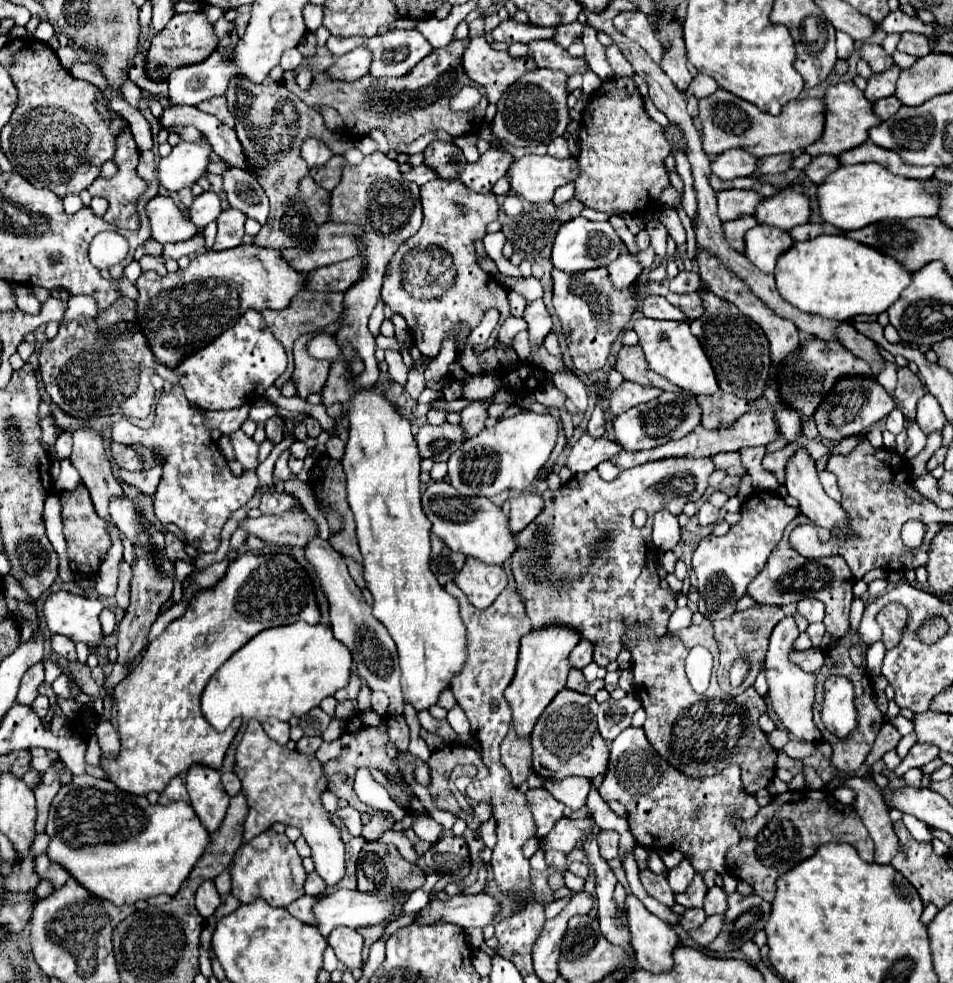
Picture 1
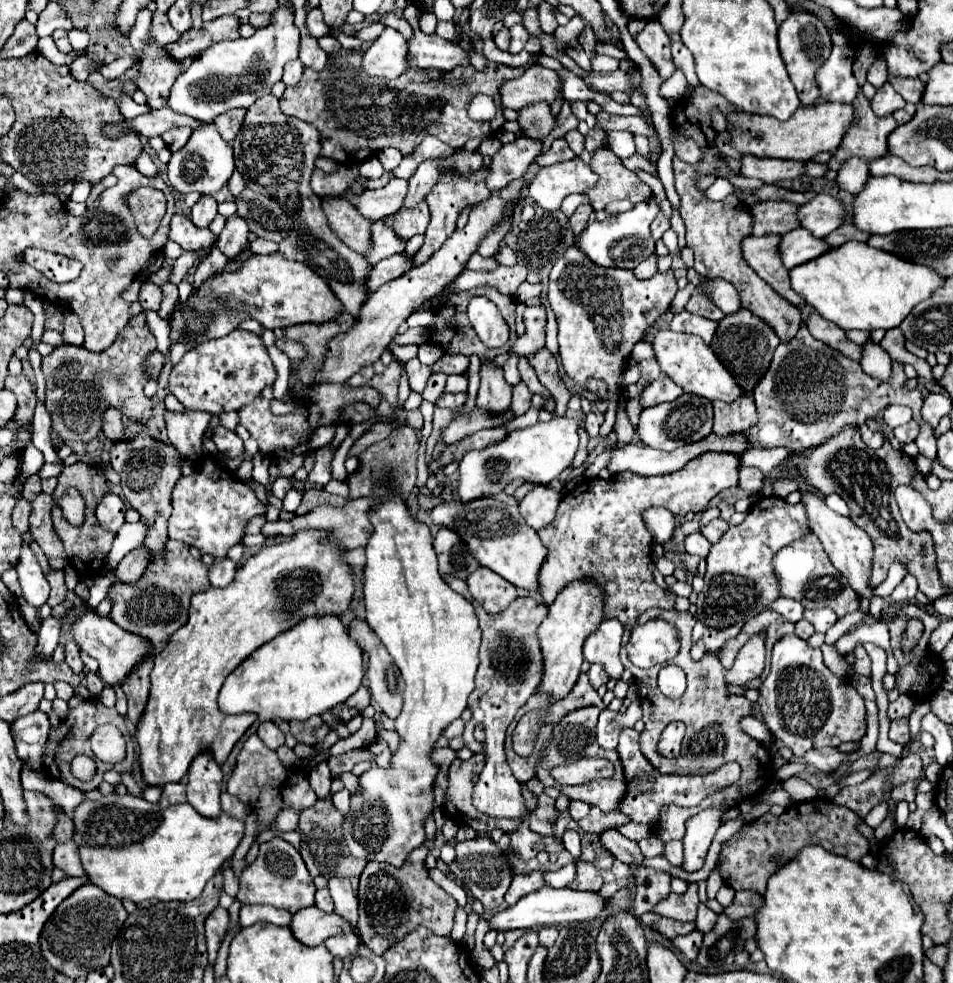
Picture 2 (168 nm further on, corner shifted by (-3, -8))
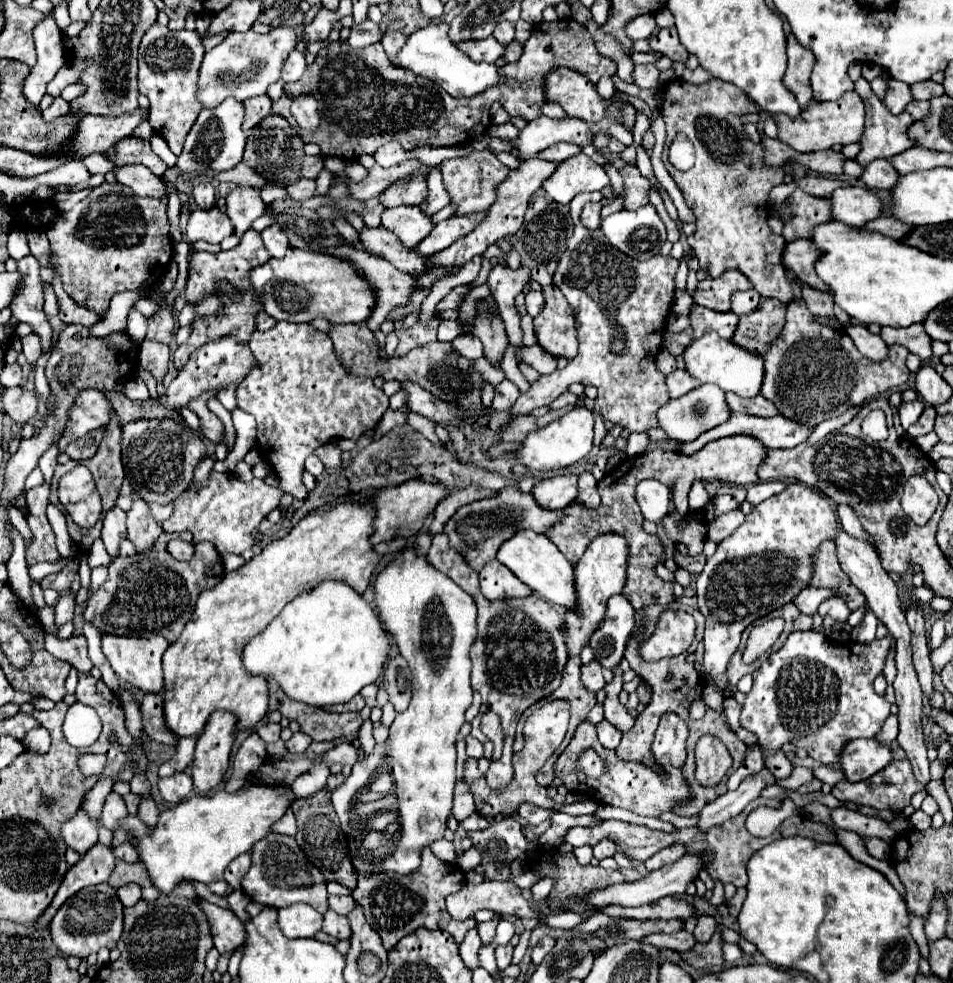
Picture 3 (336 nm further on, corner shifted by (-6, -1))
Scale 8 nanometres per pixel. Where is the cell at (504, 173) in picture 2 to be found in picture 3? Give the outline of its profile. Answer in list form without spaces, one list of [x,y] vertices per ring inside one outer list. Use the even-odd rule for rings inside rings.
[[[540,115],[538,119],[530,121],[518,135],[516,139],[516,153],[522,161],[538,155],[542,149],[552,147],[560,141],[574,143],[578,147],[592,145],[594,133],[590,125],[582,119],[574,117],[564,117],[564,119],[550,119]]]

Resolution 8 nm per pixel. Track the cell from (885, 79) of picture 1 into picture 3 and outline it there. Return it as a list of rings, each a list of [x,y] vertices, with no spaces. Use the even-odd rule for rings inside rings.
[[[890,79],[890,89],[888,89],[888,93],[886,93],[884,105],[886,105],[894,115],[902,113],[912,99],[914,99],[914,97],[910,95],[910,85],[906,85],[906,83],[902,83],[902,81],[896,81],[896,79]]]

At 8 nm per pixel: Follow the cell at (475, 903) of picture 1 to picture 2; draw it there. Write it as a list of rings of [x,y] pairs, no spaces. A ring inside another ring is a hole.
[[[541,888],[537,892],[531,892],[527,896],[523,896],[515,906],[509,906],[505,910],[497,910],[491,914],[491,918],[487,920],[491,930],[515,930],[515,928],[541,928],[541,926],[561,926],[561,924],[569,924],[569,922],[581,922],[581,920],[589,920],[601,914],[605,906],[605,900],[593,892],[579,892],[579,890],[571,890],[571,888]]]

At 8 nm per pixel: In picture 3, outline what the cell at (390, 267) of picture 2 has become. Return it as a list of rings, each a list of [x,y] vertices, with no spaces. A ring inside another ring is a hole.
[[[480,211],[474,215],[456,215],[456,217],[450,217],[446,221],[440,221],[434,227],[434,231],[416,247],[416,251],[422,255],[434,255],[438,251],[444,251],[456,239],[462,239],[470,231],[474,231],[474,227],[482,221],[482,215],[486,215],[486,213]]]

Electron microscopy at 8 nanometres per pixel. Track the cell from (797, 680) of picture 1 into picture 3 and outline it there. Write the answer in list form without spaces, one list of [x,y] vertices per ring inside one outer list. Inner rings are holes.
[[[810,629],[790,633],[784,647],[764,659],[760,669],[754,671],[754,685],[742,705],[740,725],[750,733],[756,733],[760,745],[764,745],[768,751],[776,751],[784,743],[794,743],[796,747],[804,747],[808,755],[820,763],[840,763],[840,753],[846,747],[846,741],[862,737],[874,739],[890,715],[890,703],[872,689],[872,681],[882,673],[890,649],[890,635],[870,643],[850,643],[848,649],[846,645],[828,639],[820,631]]]

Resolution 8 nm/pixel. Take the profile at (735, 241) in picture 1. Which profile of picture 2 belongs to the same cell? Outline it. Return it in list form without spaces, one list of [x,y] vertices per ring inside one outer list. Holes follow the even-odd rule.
[[[767,234],[767,236],[747,236],[741,242],[741,254],[743,260],[765,280],[775,288],[783,298],[787,298],[791,304],[801,306],[803,298],[795,294],[789,286],[789,272],[783,268],[779,254],[777,254],[779,236]]]

